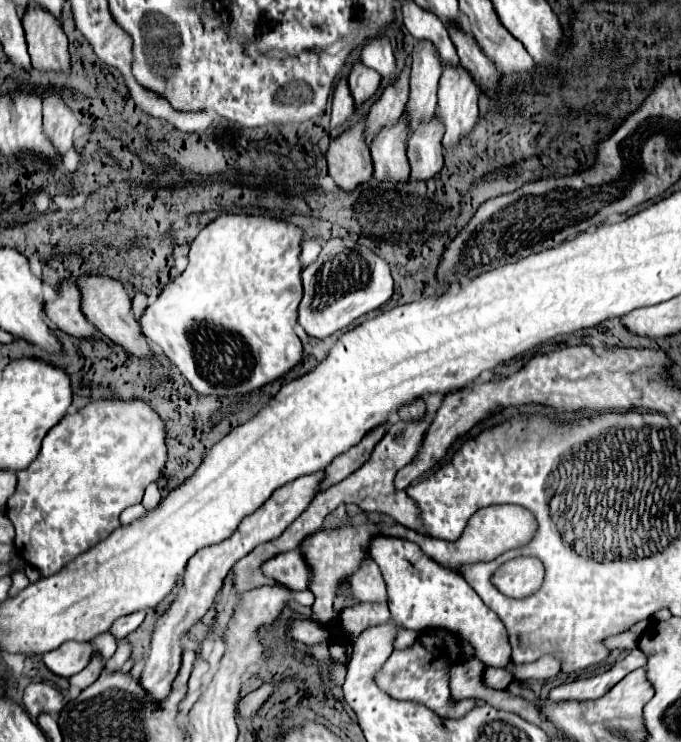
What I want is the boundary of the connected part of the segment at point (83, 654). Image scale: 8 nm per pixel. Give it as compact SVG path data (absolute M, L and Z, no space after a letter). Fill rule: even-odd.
M66 641L62 647L44 653L44 663L53 673L70 678L80 672L94 657L90 642Z

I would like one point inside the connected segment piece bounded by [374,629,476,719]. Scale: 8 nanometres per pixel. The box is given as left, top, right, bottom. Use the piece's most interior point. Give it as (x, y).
(419, 673)

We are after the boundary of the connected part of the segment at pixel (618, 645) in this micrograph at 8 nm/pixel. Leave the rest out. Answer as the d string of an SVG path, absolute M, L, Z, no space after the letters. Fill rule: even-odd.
M626 631L626 633L622 633L622 635L616 635L616 637L610 637L608 641L606 641L606 647L610 649L620 649L620 651L632 651L632 649L636 649L638 645L638 633L632 633L632 631Z

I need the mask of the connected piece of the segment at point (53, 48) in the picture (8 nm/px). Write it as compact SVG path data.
M30 3L22 15L22 25L26 31L32 65L40 71L68 73L68 39L62 31L60 21L54 19L50 11L42 11L42 7L34 7L34 3Z

